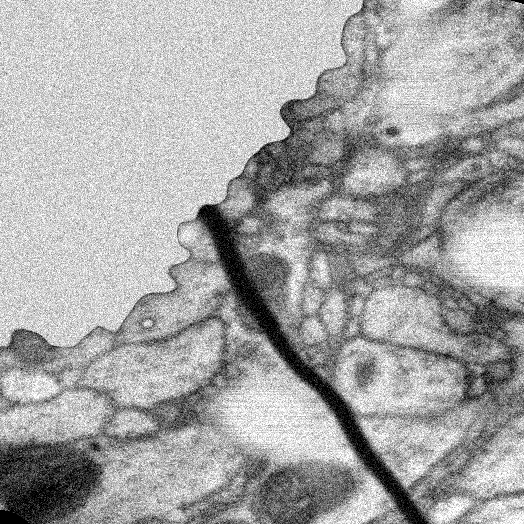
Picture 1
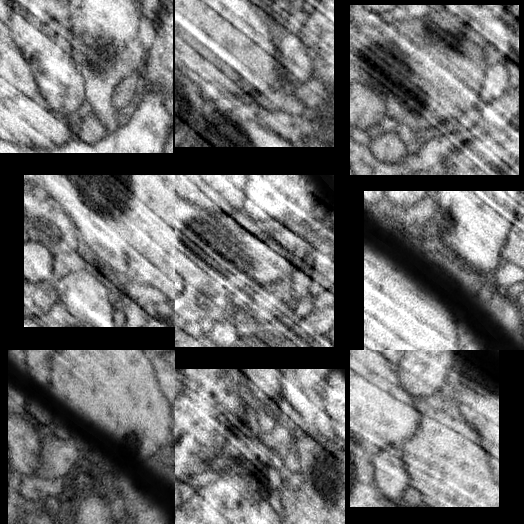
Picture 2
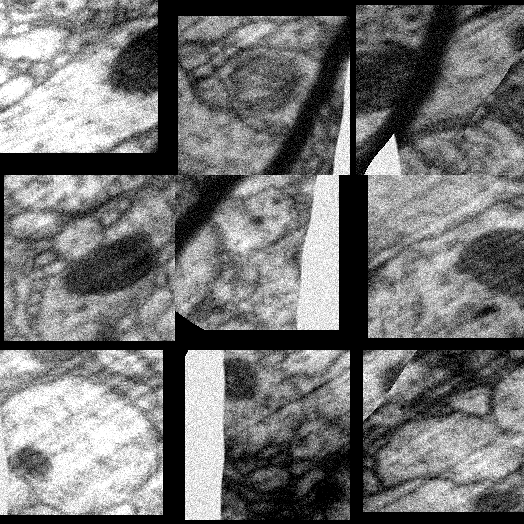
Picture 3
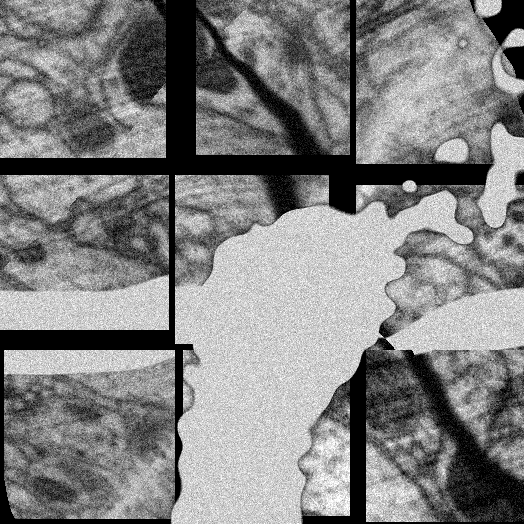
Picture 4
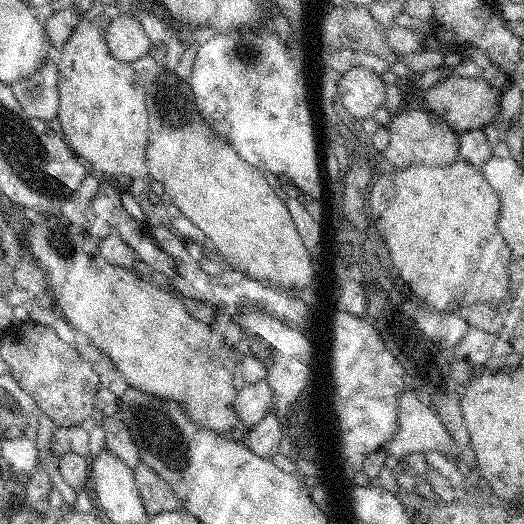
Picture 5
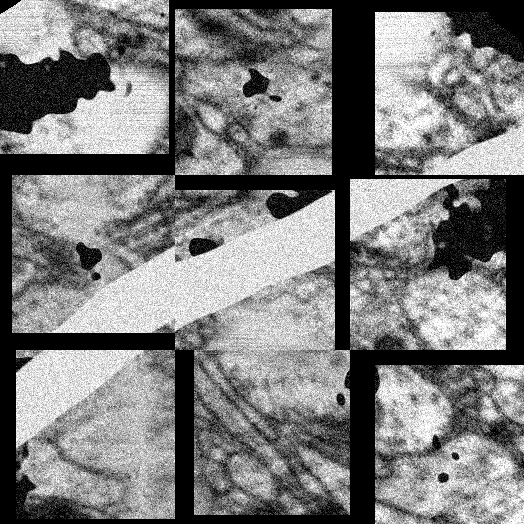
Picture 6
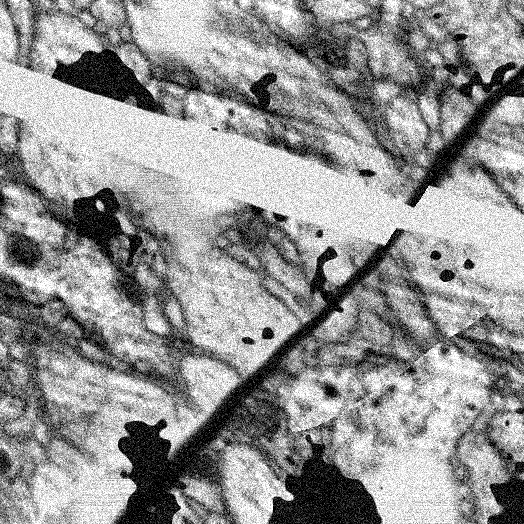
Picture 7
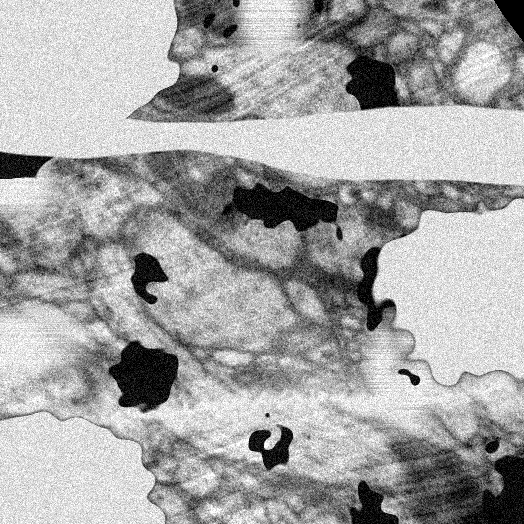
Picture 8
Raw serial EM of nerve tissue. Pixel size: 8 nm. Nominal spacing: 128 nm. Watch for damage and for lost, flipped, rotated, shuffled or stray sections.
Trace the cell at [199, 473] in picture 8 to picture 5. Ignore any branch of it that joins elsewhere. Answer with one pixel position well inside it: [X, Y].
[361, 90]

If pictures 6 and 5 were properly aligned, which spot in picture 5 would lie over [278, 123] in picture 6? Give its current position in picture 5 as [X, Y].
[209, 356]

